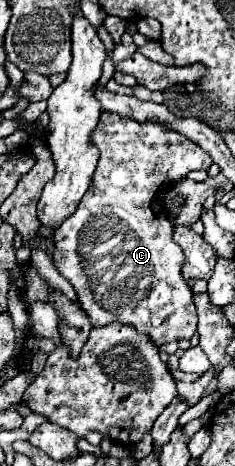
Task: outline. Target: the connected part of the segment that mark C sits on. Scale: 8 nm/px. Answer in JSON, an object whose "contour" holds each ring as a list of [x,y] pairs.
{"contour":[[[112,112],[100,114],[100,124],[92,132],[92,144],[100,150],[98,166],[92,176],[92,190],[86,192],[86,200],[80,202],[64,226],[56,230],[54,266],[74,286],[78,302],[90,316],[94,328],[110,322],[130,324],[140,334],[148,334],[156,346],[172,340],[190,340],[196,332],[198,314],[192,290],[182,278],[184,254],[172,240],[174,222],[158,198],[164,196],[168,182],[178,182],[186,178],[188,172],[207,170],[212,158],[196,142],[160,122],[138,122],[130,116]]]}

